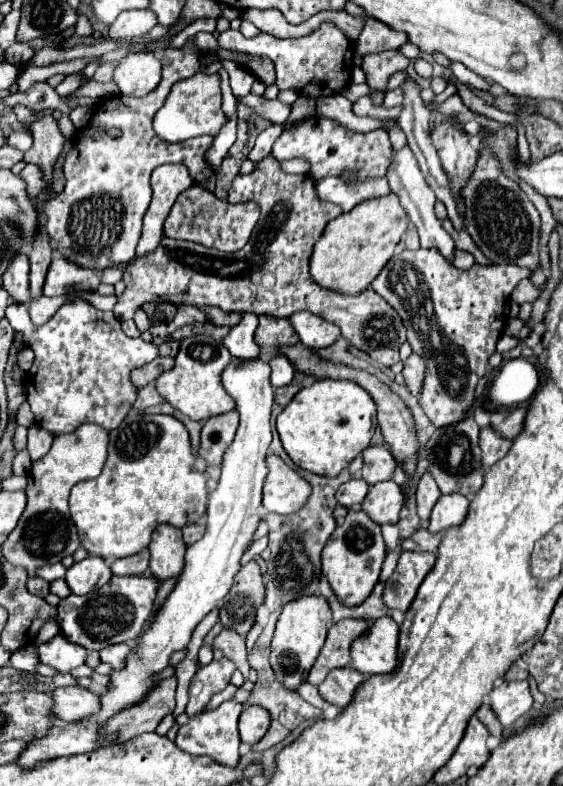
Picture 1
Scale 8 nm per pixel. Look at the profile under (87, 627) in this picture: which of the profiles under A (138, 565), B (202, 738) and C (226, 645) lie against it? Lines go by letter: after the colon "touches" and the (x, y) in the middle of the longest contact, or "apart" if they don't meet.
A: touches (130, 575)
B: apart
C: apart

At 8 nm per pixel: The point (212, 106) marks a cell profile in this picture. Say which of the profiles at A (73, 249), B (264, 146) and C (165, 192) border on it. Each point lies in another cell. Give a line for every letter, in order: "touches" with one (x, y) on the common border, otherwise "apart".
A: touches (161, 107)
B: apart
C: apart

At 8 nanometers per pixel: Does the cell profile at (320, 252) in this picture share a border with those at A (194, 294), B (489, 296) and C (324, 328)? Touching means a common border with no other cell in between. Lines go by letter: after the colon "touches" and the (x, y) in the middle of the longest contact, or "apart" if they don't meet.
A: touches (311, 275)
B: touches (382, 268)
C: apart

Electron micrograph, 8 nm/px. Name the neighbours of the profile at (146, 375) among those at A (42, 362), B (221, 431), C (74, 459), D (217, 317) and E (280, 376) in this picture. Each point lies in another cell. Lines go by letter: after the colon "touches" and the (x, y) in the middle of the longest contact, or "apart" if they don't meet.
A: touches (136, 368)
B: apart
C: apart
D: apart
E: apart

